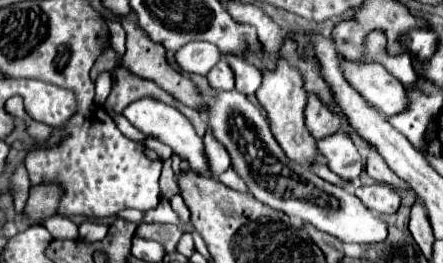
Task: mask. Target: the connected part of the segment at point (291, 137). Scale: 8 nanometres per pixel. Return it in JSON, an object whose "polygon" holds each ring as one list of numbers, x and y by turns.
{"polygon":[[278,58,278,62,280,62,278,70,274,70,272,74,264,74,264,80,262,80,260,90,256,92,256,98,262,104,262,108,268,112,272,134,276,142,282,146,284,154,292,158,294,162,310,164,316,160,316,142,310,138,304,126,304,118,302,118,304,106,306,106,306,92,302,86,302,76,298,70,290,68,286,60]]}

